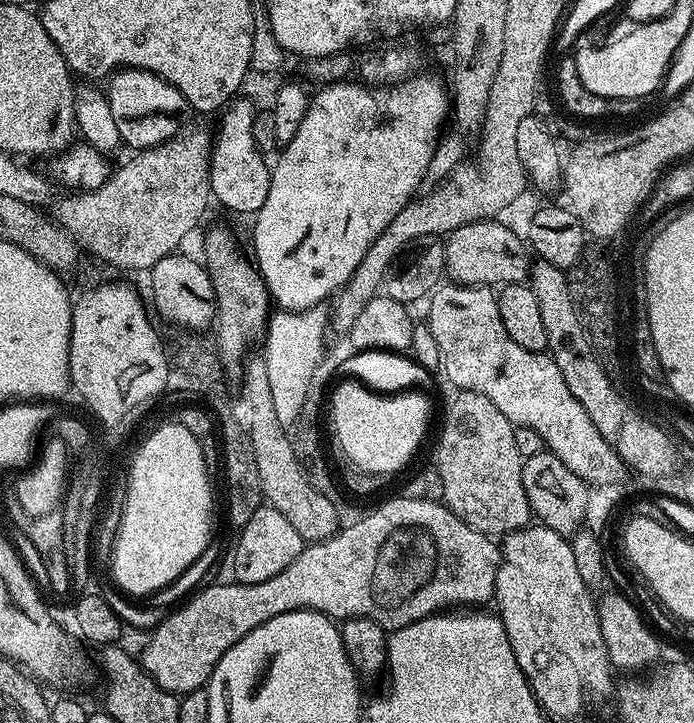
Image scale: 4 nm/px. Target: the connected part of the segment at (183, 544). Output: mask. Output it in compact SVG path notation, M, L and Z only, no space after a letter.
M177 422L164 424L161 428L156 428L140 444L140 449L133 451L132 465L128 468L128 478L126 478L127 492L125 494L124 513L121 516L121 526L117 532L116 544L110 557L112 563L112 576L116 579L115 587L121 593L132 596L148 596L151 592L160 592L167 584L172 584L204 551L208 548L208 539L212 536L212 484L208 481L210 469L204 464L202 446L198 444L197 438L190 434L186 427Z

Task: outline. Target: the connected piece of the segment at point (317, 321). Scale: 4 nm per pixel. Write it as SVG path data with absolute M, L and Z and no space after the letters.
M323 305L305 308L301 312L280 310L269 317L262 355L273 394L274 414L285 428L291 427L305 411L304 404L324 352L324 328L326 332L329 322L329 311Z

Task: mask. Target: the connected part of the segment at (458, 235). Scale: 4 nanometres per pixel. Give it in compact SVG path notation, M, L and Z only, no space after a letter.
M476 221L459 227L449 233L444 242L444 266L447 277L453 282L472 287L495 287L511 283L523 283L530 273L529 253L523 239L514 234L513 230L500 224L501 221Z

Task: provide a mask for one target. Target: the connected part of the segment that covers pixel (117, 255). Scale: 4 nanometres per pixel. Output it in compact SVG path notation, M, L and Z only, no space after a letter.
M202 130L187 132L157 147L139 149L117 171L115 169L102 186L68 194L54 213L58 225L71 234L83 251L89 250L98 259L122 270L146 272L162 258L173 255L180 242L197 226L212 198L209 186L211 135Z

